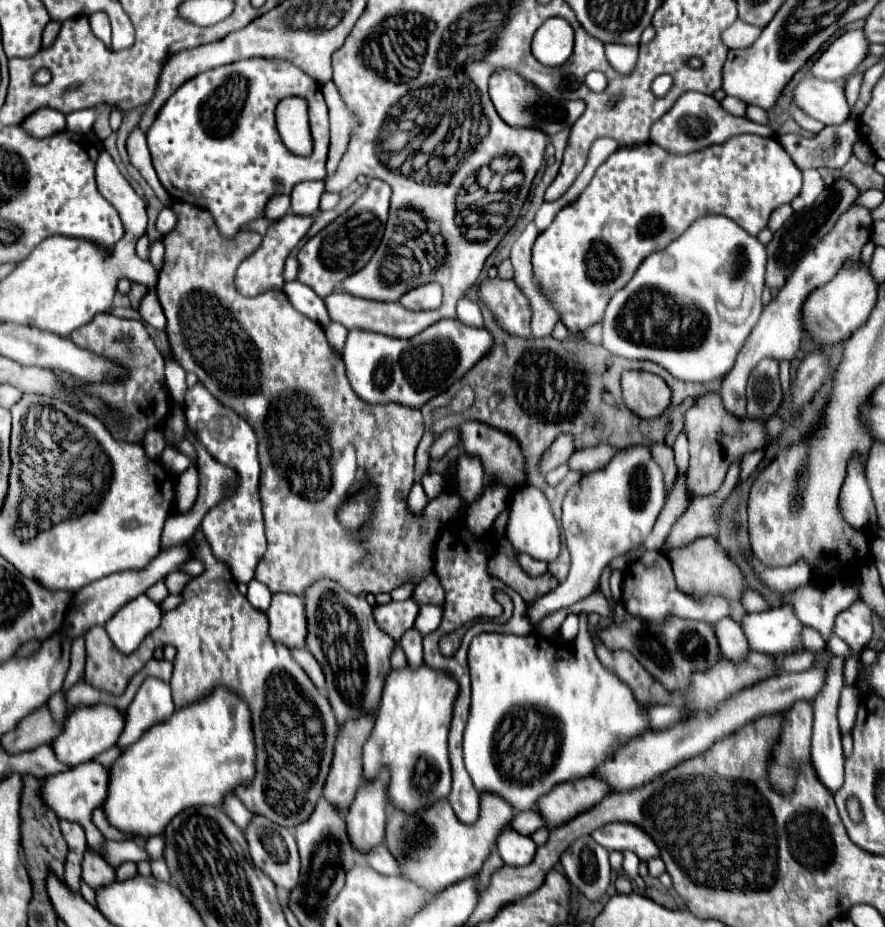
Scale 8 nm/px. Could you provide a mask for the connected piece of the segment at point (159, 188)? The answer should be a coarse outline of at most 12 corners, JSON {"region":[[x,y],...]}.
{"region":[[141,129],[127,139],[131,163],[153,187],[155,195],[171,205],[171,199],[151,163],[147,139]]}

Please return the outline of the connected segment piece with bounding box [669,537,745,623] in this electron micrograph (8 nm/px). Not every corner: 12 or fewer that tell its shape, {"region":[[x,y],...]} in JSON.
{"region":[[713,537],[673,549],[675,583],[687,595],[729,599],[745,615],[739,567]]}

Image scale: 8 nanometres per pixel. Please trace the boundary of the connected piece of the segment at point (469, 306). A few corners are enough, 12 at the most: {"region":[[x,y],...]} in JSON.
{"region":[[463,297],[457,303],[457,319],[483,327],[483,315],[475,301]]}

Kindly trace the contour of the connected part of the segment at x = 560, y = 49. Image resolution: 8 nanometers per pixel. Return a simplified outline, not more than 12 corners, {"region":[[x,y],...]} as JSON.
{"region":[[547,19],[533,35],[531,51],[543,65],[571,57],[573,29]]}

